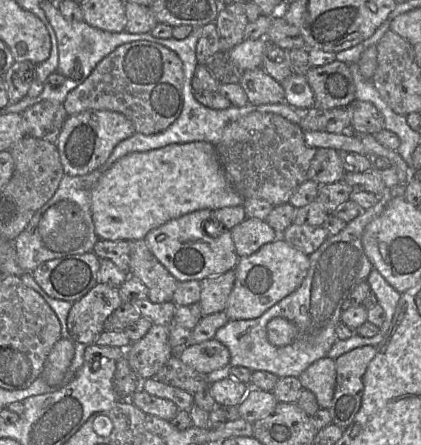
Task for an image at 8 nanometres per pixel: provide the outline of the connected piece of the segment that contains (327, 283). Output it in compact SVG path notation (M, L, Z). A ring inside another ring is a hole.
M405 184L386 189L379 195L377 204L362 211L354 220L334 236L329 236L321 246L309 255L310 267L300 286L291 294L273 305L261 316L247 320L229 320L220 327L214 339L225 345L230 352L229 366L243 366L253 371L268 371L278 378L299 377L314 361L329 357L337 359L344 353L366 345L378 347L388 333L395 309L401 298L385 278L373 268L362 245L365 227L384 210L388 201L396 196L404 196ZM367 281L371 291L376 295L377 302L385 311L385 322L376 336L367 338L356 333L349 339L340 340L336 337L336 327L341 322L342 306L351 296L356 287ZM276 317L293 322L298 334L288 345L277 347L267 338L267 323Z

